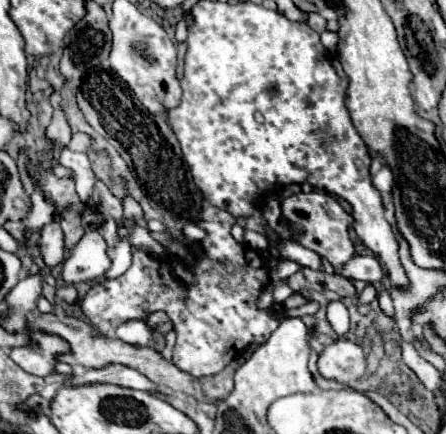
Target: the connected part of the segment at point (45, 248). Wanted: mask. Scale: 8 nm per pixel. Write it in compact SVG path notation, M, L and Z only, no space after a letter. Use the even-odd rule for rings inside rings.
M57 221L45 225L39 235L39 249L47 265L57 265L65 259L63 253L63 231Z

